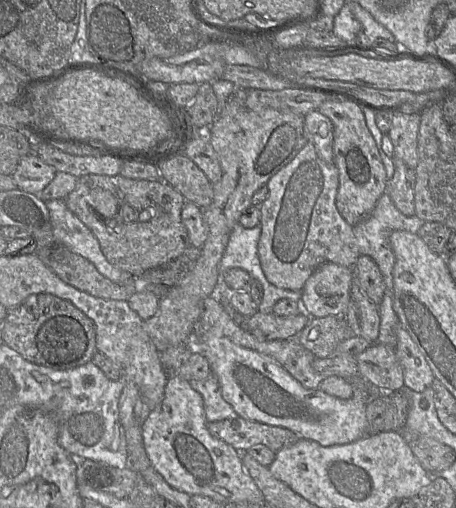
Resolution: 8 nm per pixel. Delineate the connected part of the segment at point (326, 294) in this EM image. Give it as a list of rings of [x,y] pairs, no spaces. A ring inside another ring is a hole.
[[[324,263],[312,273],[301,290],[303,311],[311,318],[344,317],[352,282],[351,268]]]

